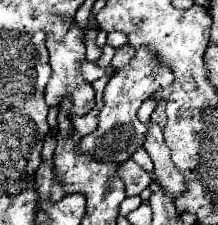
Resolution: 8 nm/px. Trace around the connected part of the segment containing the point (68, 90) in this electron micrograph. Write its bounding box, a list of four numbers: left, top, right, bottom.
[45,23,95,117]

